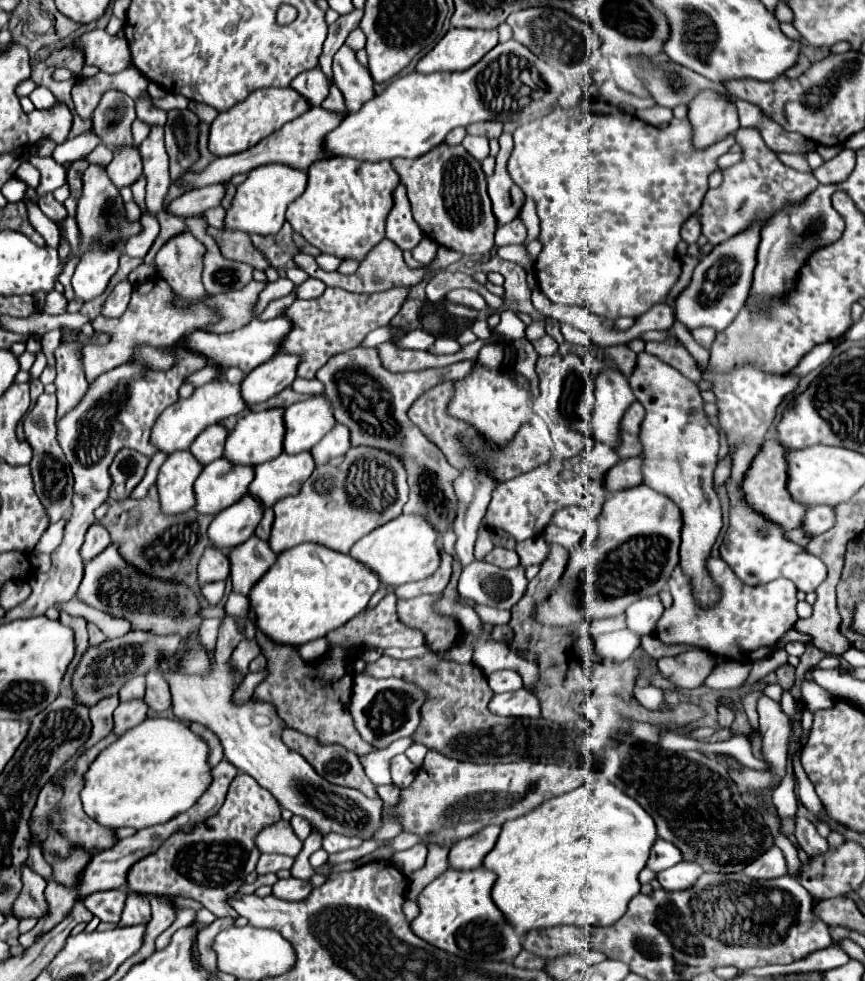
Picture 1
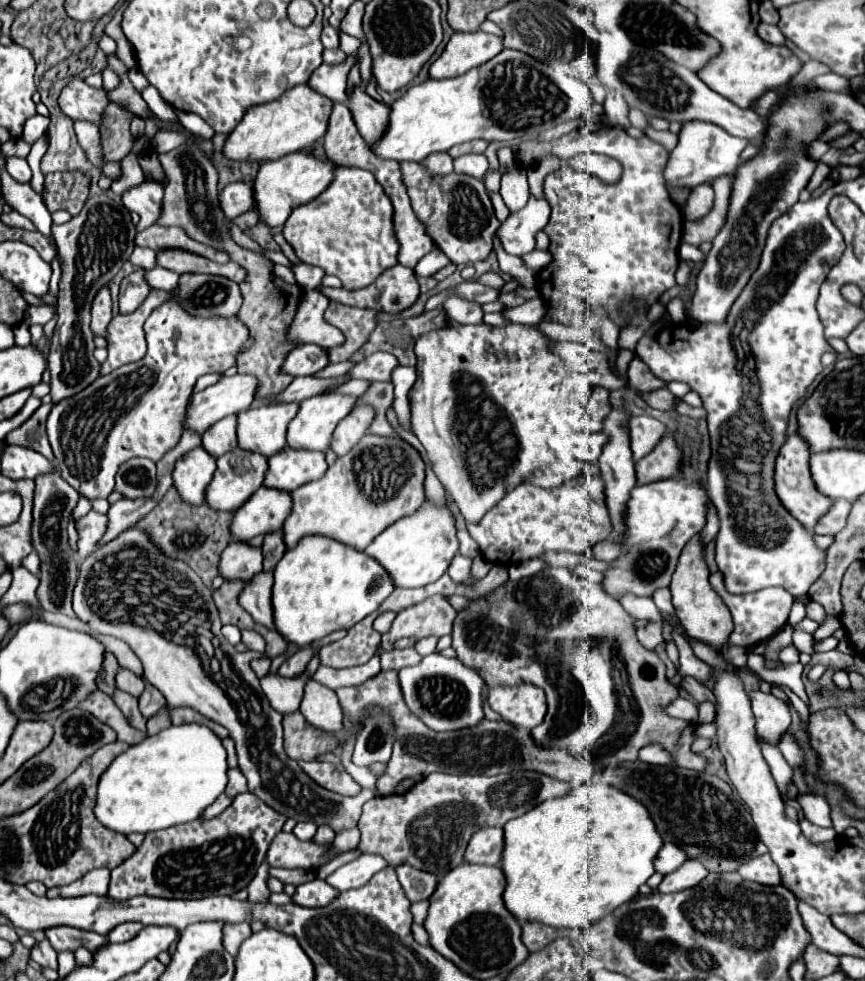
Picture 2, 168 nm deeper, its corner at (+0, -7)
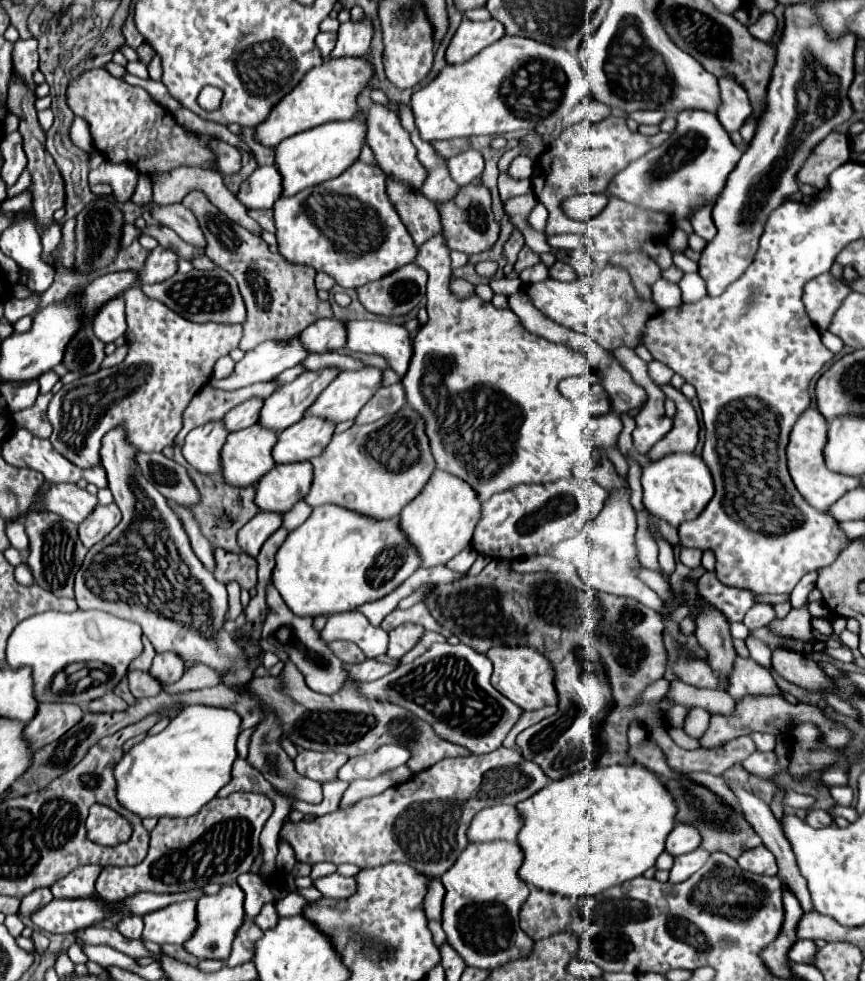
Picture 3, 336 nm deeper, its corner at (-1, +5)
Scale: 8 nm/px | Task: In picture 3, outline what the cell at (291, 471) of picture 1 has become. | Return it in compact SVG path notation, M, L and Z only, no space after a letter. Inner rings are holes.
M303 417L299 423L287 427L281 435L277 445L273 447L273 459L277 465L283 463L301 463L311 461L313 457L321 455L333 437L335 425L317 419L317 417Z

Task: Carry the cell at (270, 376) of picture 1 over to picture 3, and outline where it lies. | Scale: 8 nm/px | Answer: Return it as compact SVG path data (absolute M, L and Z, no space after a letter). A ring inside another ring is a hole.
M319 319L299 335L299 341L307 353L331 353L345 347L345 325L339 319Z

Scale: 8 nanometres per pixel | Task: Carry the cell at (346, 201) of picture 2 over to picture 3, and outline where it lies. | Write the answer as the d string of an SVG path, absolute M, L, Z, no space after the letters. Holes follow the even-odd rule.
M357 159L347 171L339 177L323 181L311 189L303 189L293 197L277 199L273 205L275 211L275 229L281 255L291 263L311 265L315 271L325 271L335 277L341 287L355 289L369 281L381 279L383 275L411 263L415 259L417 247L413 245L407 227L395 213L393 205L385 193L385 175L377 165L363 163Z

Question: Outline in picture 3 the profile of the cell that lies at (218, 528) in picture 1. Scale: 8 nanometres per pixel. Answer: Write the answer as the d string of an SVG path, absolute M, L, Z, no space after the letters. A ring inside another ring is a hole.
M311 463L275 465L259 483L255 491L255 505L259 511L285 513L301 501L311 485Z

